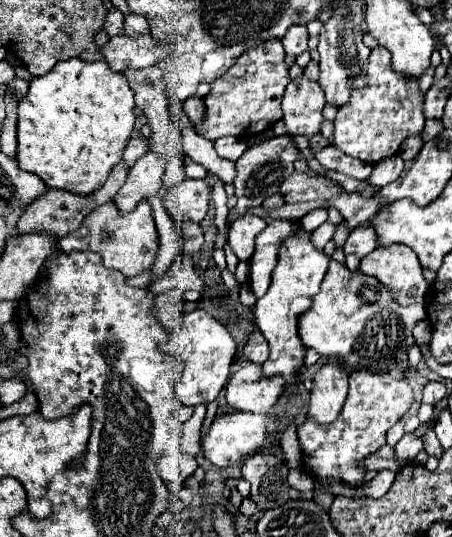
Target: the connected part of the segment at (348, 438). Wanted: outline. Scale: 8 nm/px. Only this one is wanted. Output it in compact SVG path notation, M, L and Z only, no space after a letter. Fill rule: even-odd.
M351 371L349 395L337 421L333 421L329 427L317 427L317 423L305 421L297 429L303 449L303 469L315 477L333 477L349 485L361 485L365 471L359 467L359 463L385 445L387 429L403 417L413 401L413 391L403 375L403 371L387 371L387 375Z

